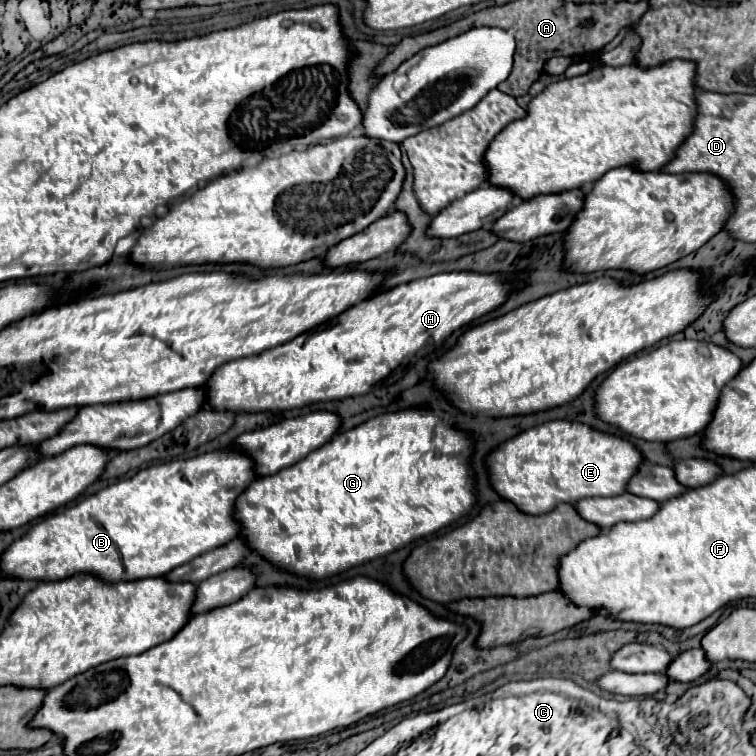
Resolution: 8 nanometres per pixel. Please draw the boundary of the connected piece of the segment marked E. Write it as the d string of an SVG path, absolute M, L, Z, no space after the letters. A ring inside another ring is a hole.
M551 420L521 432L491 452L487 466L493 488L527 514L551 512L561 502L627 492L631 476L643 464L643 452L623 436L601 432L589 424Z

